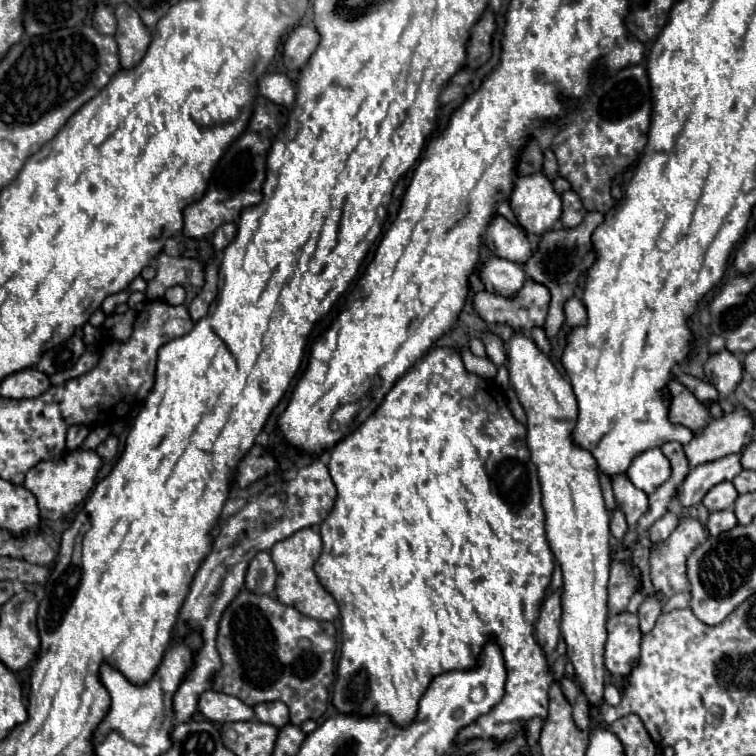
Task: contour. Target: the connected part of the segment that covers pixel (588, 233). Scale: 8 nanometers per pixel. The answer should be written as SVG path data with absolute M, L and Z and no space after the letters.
M588 212L586 218L582 220L582 224L578 224L576 228L552 228L550 232L544 232L538 238L538 244L532 252L532 256L524 262L524 272L526 276L530 276L534 282L544 284L550 290L550 308L548 308L548 316L546 316L546 336L552 338L558 334L558 330L564 324L564 304L574 296L576 288L578 288L578 278L586 276L584 272L590 270L590 264L596 260L596 252L592 246L592 232L596 230L596 224L602 222L602 214L600 212Z

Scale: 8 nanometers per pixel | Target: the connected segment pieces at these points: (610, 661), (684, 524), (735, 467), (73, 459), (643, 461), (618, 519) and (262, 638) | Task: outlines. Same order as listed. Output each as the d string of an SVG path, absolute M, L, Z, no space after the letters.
M610 614L606 630L608 640L604 646L604 664L614 676L628 676L640 656L642 632L638 628L638 614Z
M680 518L678 528L664 540L652 546L650 576L656 590L666 598L688 588L686 556L694 546L706 540L706 530L698 520Z
M730 454L720 460L696 466L688 472L686 480L678 486L676 498L684 508L694 506L706 496L706 492L712 486L716 486L718 482L724 482L724 480L732 480L740 470L742 470L740 454Z
M76 448L66 452L62 458L42 460L34 468L30 468L30 472L26 472L24 488L36 496L42 518L60 520L62 516L70 514L78 504L82 504L82 500L90 494L90 490L96 484L96 474L100 466L102 458L96 454L96 450Z
M652 448L640 452L632 460L626 474L636 488L644 490L646 494L652 494L660 484L664 484L670 478L670 462L660 448Z
M618 506L614 508L612 518L610 518L610 530L612 530L612 536L614 536L616 540L622 540L624 534L626 534L626 530L628 530L626 516L624 516L624 512L622 512Z
M242 590L222 614L216 646L222 658L222 670L214 678L214 690L236 696L250 706L280 700L290 708L292 724L302 724L310 718L318 720L324 714L328 706L328 686L334 678L336 628L332 622L318 622L292 606L280 604L272 596L258 596L250 590Z

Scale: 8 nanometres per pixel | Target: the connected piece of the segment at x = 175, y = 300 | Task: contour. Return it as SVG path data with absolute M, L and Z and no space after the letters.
M172 286L172 288L168 288L166 290L166 294L164 294L164 300L168 302L168 304L182 304L184 302L184 288L182 286Z

